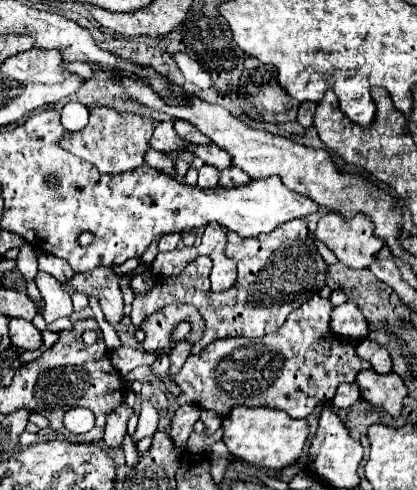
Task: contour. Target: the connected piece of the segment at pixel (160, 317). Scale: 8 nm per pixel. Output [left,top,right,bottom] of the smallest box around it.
[143,304,205,354]

